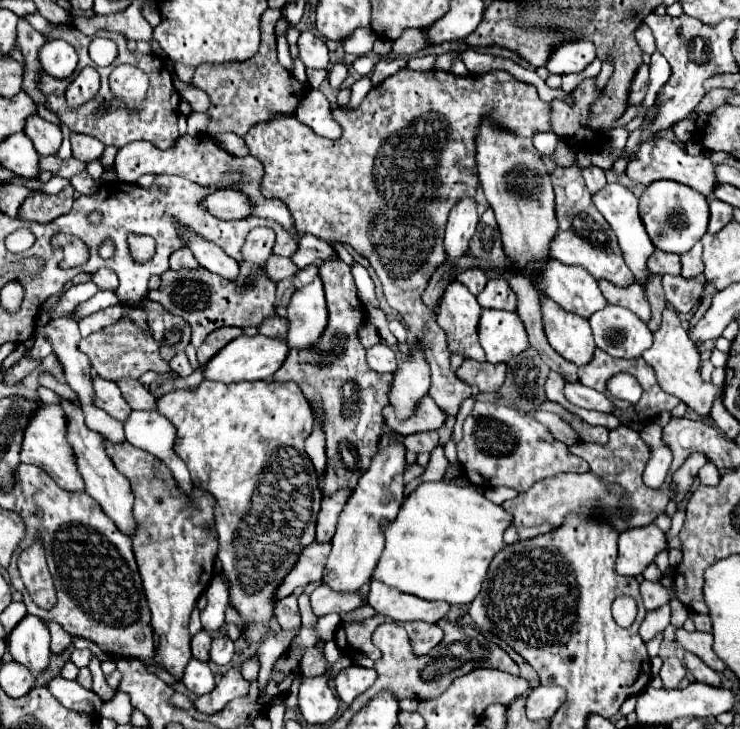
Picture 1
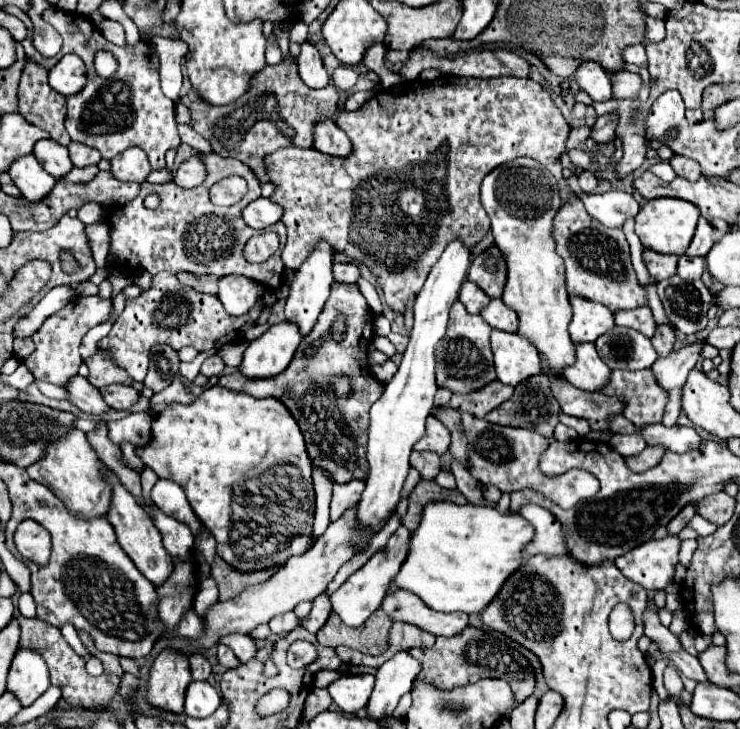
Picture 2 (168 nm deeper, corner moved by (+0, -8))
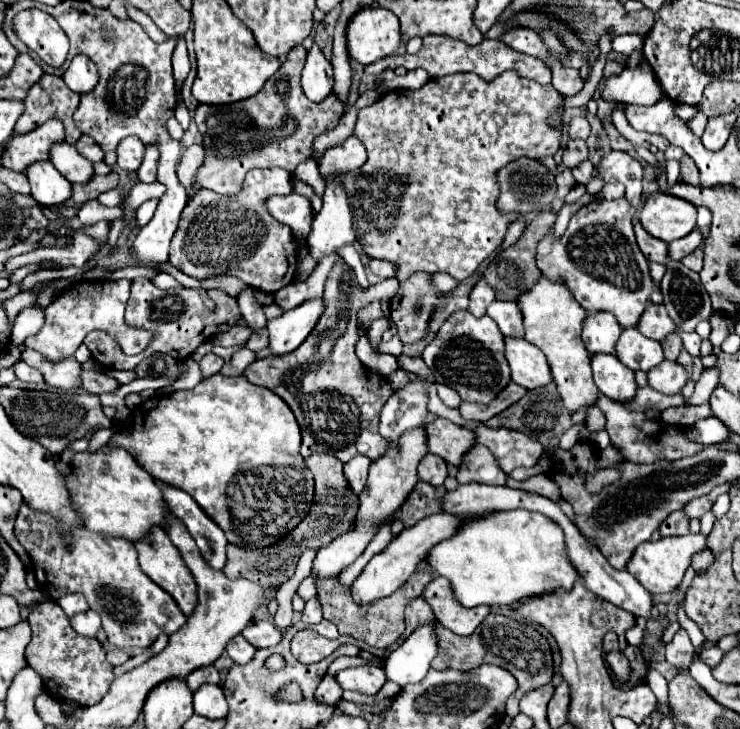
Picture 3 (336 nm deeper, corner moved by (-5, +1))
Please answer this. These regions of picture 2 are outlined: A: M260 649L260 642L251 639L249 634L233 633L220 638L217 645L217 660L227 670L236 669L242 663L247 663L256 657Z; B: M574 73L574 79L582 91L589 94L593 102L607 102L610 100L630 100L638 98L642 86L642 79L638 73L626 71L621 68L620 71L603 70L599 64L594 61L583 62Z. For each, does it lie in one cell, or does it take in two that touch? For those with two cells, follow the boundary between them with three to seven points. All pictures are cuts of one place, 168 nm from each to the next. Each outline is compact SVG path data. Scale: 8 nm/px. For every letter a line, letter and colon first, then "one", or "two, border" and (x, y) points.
A: two, border (219, 642), (226, 644), (241, 663)
B: two, border (606, 71), (610, 77), (614, 99)

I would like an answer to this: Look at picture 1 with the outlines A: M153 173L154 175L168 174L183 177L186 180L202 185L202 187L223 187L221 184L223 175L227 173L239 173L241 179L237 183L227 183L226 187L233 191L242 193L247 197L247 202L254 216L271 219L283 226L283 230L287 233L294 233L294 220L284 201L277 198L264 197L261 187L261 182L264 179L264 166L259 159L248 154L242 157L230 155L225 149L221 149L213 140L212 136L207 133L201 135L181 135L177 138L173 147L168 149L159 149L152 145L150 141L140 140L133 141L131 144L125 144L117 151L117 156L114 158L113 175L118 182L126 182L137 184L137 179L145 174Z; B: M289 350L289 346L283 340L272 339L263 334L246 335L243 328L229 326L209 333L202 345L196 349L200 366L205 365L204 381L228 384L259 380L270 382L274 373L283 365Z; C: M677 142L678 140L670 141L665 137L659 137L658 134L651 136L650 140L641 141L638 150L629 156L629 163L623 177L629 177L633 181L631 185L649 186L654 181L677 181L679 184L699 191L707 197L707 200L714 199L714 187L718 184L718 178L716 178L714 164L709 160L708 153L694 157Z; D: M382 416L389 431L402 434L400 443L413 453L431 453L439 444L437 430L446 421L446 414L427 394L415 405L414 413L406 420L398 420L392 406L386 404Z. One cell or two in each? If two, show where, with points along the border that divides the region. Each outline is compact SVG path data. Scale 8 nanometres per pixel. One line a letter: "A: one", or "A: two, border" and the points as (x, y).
A: one
B: two, border (243, 334), (225, 344), (205, 365)
C: one
D: two, border (436, 430), (430, 429), (428, 431), (413, 432), (403, 437)

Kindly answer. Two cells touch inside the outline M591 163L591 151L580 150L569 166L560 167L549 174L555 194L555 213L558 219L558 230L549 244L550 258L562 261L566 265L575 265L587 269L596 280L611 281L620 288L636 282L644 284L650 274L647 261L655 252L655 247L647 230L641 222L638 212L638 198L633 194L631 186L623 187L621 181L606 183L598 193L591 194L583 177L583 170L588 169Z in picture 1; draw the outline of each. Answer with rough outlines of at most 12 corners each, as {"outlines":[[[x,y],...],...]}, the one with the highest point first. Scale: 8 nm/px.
{"outlines":[[[591,151],[549,174],[550,258],[620,288],[636,282],[593,204]],[[621,181],[592,194],[617,236],[636,284],[650,274],[656,248],[641,222],[638,198]]]}

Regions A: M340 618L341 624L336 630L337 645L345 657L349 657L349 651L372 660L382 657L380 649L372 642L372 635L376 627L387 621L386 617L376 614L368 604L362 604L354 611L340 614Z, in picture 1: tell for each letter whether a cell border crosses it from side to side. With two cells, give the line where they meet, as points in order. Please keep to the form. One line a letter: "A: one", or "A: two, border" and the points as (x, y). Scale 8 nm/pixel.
A: two, border (375, 614), (366, 619), (344, 621), (341, 623)

